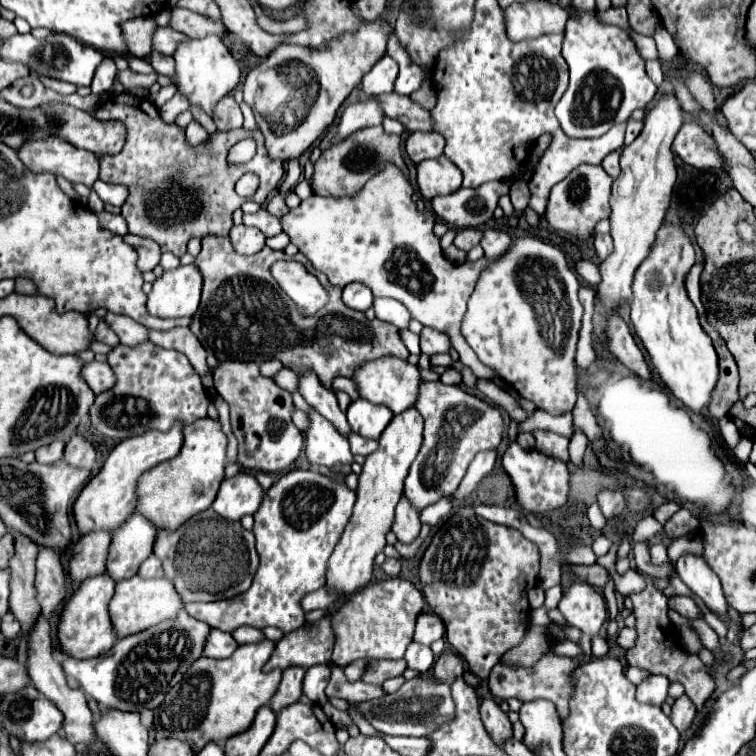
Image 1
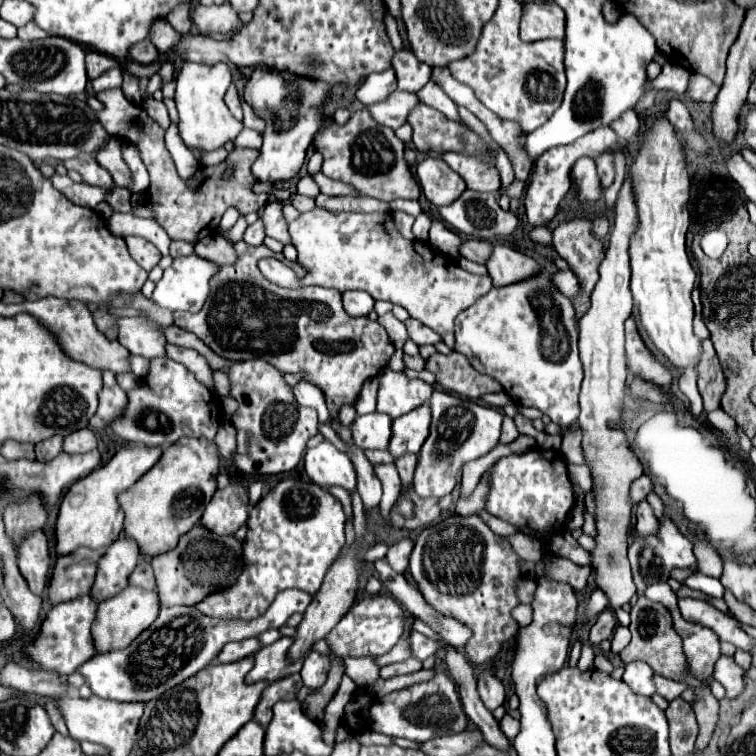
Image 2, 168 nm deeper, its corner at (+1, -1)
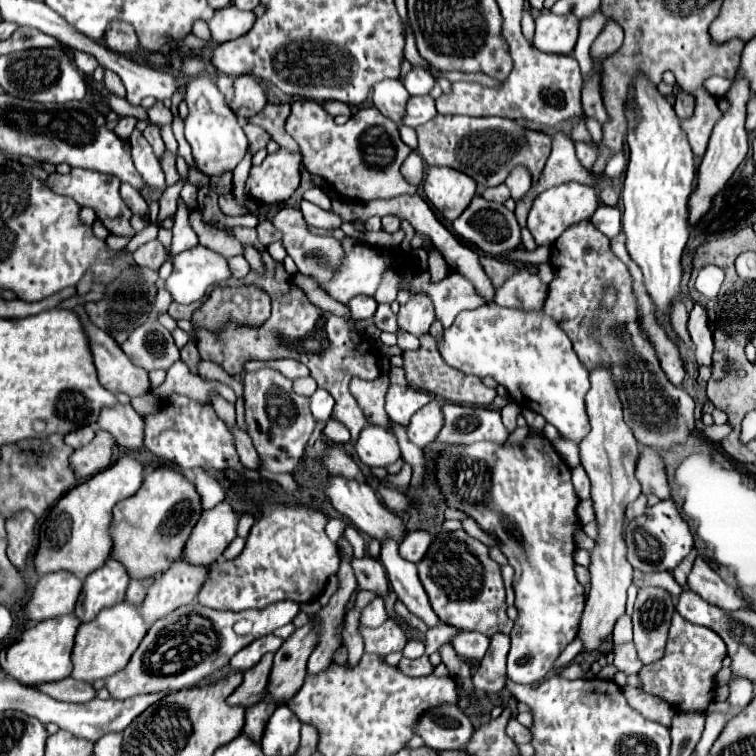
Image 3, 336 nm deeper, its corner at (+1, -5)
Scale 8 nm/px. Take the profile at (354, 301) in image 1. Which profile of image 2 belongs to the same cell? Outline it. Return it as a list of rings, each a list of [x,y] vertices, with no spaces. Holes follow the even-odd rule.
[[[351,290],[343,292],[343,308],[349,316],[367,316],[373,310],[373,298],[367,296],[367,292]]]

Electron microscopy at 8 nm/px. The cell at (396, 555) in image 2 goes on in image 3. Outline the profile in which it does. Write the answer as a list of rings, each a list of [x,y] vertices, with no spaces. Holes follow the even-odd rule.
[[[415,530],[415,532],[409,532],[407,538],[401,542],[399,546],[399,554],[409,560],[409,562],[421,562],[423,556],[427,554],[431,542],[433,542],[433,534],[427,532],[427,530]]]

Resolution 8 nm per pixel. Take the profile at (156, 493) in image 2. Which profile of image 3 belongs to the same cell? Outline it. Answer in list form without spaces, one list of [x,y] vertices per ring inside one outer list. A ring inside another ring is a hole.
[[[157,468],[145,476],[135,496],[115,504],[111,522],[111,558],[123,564],[129,578],[145,580],[159,576],[181,558],[185,542],[199,516],[201,498],[195,484],[171,468]]]

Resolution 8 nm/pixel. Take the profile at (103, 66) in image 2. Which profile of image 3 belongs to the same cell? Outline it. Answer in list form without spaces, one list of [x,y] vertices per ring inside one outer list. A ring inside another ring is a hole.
[[[75,52],[75,64],[77,64],[77,68],[79,68],[83,74],[87,74],[87,76],[91,76],[93,70],[99,66],[97,60],[95,60],[91,54],[87,54],[87,52]]]

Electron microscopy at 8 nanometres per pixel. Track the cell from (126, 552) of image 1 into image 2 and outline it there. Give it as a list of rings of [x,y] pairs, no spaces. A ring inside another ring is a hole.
[[[121,534],[103,552],[103,556],[99,560],[99,572],[95,576],[95,584],[91,588],[91,594],[99,602],[119,594],[127,586],[127,578],[133,572],[133,568],[137,566],[139,556],[141,556],[139,544],[133,538]]]

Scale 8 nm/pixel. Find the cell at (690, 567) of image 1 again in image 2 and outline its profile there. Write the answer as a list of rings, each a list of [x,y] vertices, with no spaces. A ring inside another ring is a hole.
[[[663,516],[663,522],[659,526],[659,536],[649,536],[649,538],[635,538],[633,544],[629,546],[629,562],[631,562],[631,572],[633,580],[637,586],[637,592],[641,594],[645,586],[651,582],[667,582],[669,572],[673,568],[691,568],[697,564],[697,558],[693,554],[693,544],[677,530],[677,526]]]

